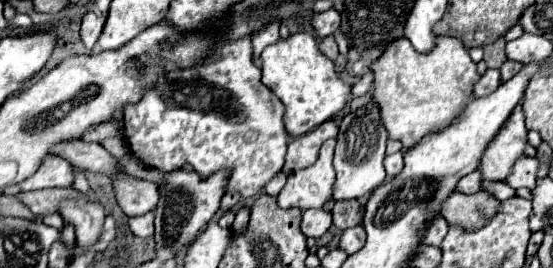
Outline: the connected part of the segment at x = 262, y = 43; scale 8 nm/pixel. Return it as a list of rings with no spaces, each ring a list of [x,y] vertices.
[[[272,22],[270,26],[266,26],[266,30],[260,30],[258,34],[252,36],[252,54],[254,54],[254,64],[260,66],[260,54],[266,46],[276,44],[280,40],[278,36],[278,22]]]

